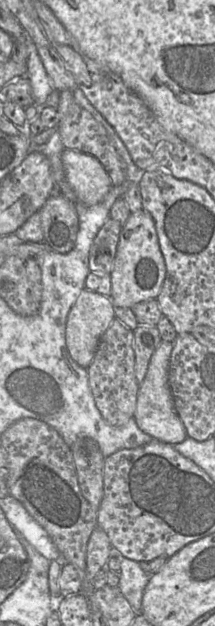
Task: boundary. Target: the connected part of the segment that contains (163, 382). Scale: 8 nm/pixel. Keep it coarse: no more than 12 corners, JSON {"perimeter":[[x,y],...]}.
{"perimeter":[[161,341],[139,385],[139,429],[171,445],[187,438],[169,385],[173,342]]}

